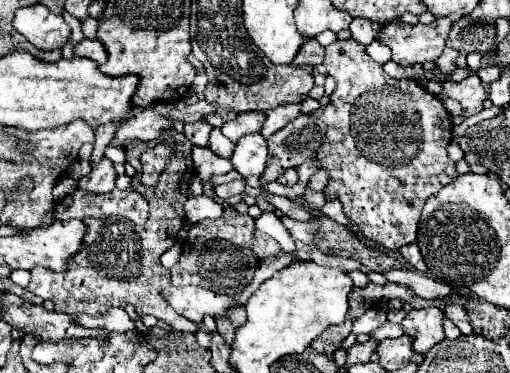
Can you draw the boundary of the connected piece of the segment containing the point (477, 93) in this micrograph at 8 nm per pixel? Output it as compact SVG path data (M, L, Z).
M473 74L469 78L465 78L463 82L445 82L441 96L443 98L451 96L451 98L455 98L455 100L461 102L463 112L459 114L459 118L453 120L453 126L457 126L465 118L469 118L469 116L473 116L473 114L477 114L477 112L483 110L483 100L487 98L487 92L485 92L479 76Z

